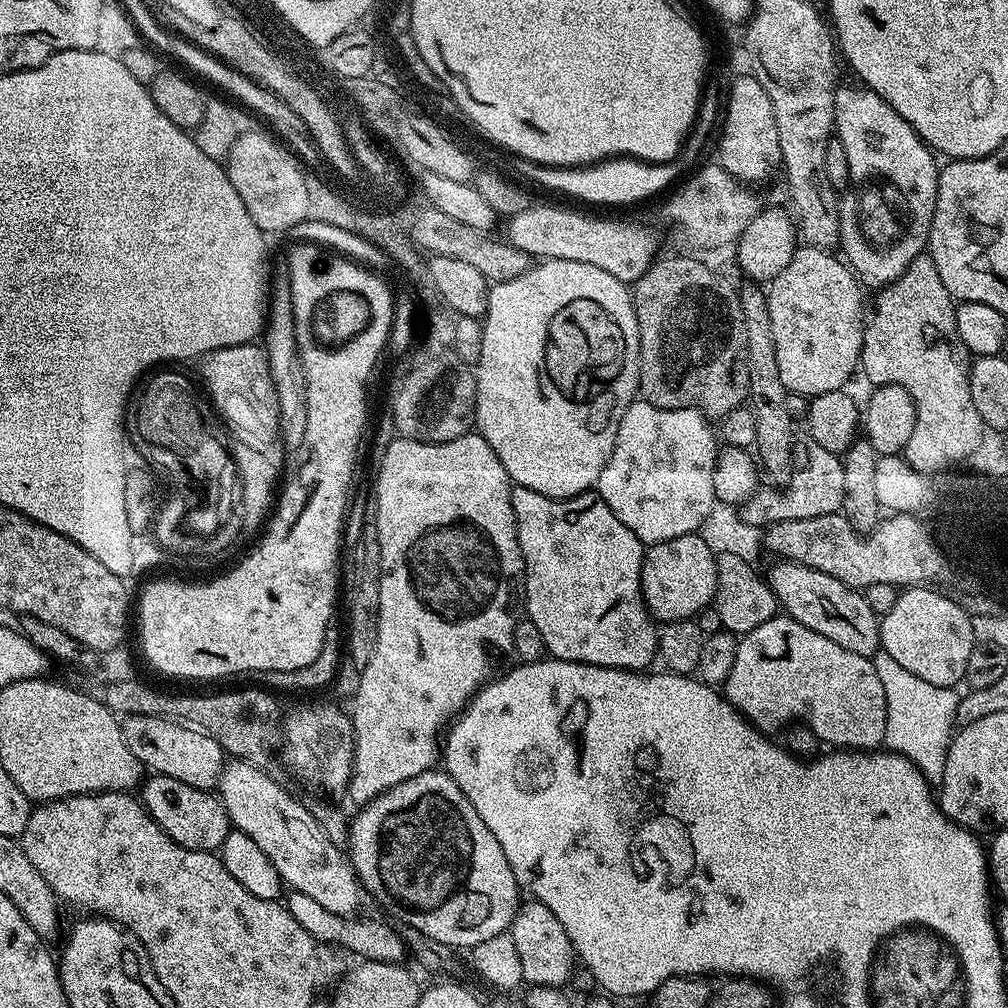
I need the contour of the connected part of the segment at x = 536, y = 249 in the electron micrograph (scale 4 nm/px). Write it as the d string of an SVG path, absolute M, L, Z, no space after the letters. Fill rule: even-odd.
M533 203L526 210L514 214L507 224L507 242L522 250L529 258L586 262L625 282L635 282L658 256L656 240L651 232L628 220L599 220L596 216L571 212L568 208Z

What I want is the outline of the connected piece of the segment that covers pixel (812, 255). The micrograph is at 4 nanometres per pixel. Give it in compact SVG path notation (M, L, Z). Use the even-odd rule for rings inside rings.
M797 247L786 270L767 285L770 330L774 330L774 350L778 353L778 374L789 392L811 398L827 392L838 392L860 368L860 351L866 327L866 308L857 277L839 255L823 248Z

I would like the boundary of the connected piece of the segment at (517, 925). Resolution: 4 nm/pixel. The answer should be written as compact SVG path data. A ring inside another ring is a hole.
M528 898L516 909L510 929L514 938L514 947L518 950L518 959L522 962L524 984L528 986L550 986L558 988L567 985L572 976L574 953L572 943L562 930L562 922L554 918L554 913L542 902Z

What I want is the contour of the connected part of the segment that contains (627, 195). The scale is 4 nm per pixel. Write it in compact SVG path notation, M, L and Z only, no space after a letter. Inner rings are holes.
M613 158L587 166L557 168L534 164L525 159L519 161L521 170L530 179L537 180L538 183L545 184L546 187L553 188L556 192L565 192L566 195L573 196L576 200L585 200L588 204L636 204L639 200L646 199L647 196L656 196L663 188L671 189L681 179L680 163L679 159L653 164L646 160Z

